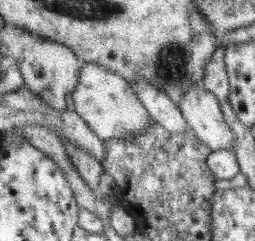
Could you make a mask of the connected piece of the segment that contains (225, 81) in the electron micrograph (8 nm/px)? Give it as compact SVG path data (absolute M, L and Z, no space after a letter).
M219 44L212 61L207 65L207 77L202 86L211 91L219 103L226 103L230 99L230 77L227 76L226 46Z

